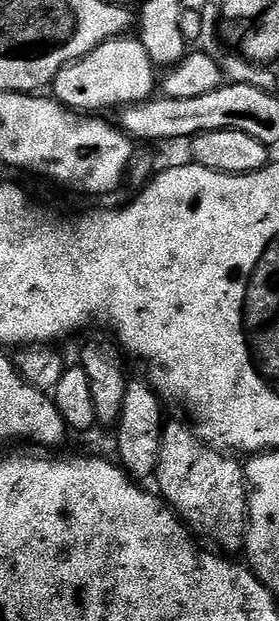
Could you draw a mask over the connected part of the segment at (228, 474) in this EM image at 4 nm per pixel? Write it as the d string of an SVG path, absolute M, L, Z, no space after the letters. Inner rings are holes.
M184 423L163 424L154 483L160 486L163 502L170 505L197 536L213 539L218 546L225 547L220 548L225 552L239 547L241 550L248 533L248 489L241 460L209 445Z

